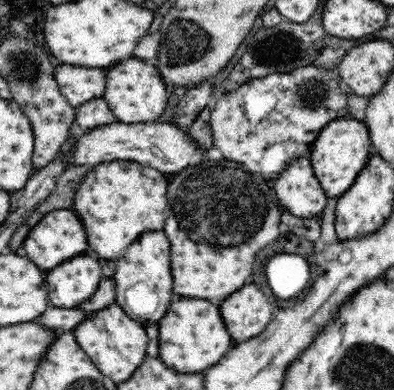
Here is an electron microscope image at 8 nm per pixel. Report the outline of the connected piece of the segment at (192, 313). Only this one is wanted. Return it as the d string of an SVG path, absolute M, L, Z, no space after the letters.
M180 298L172 302L157 323L159 328L159 357L178 373L202 373L230 350L235 342L222 322L220 310L208 300Z

